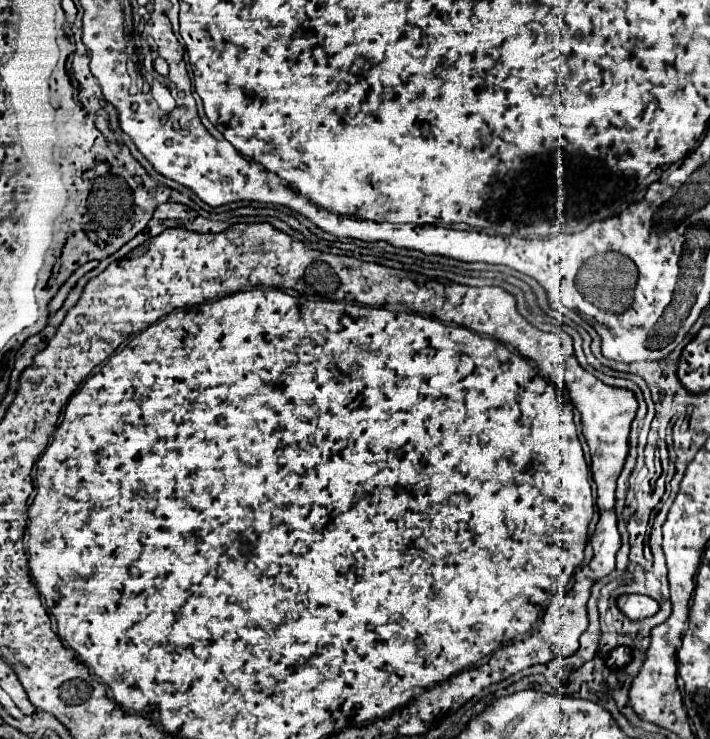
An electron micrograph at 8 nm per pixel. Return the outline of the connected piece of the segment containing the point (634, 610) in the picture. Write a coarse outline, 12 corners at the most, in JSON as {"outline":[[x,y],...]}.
{"outline":[[624,594],[618,608],[630,620],[654,616],[660,606],[642,594]]}

